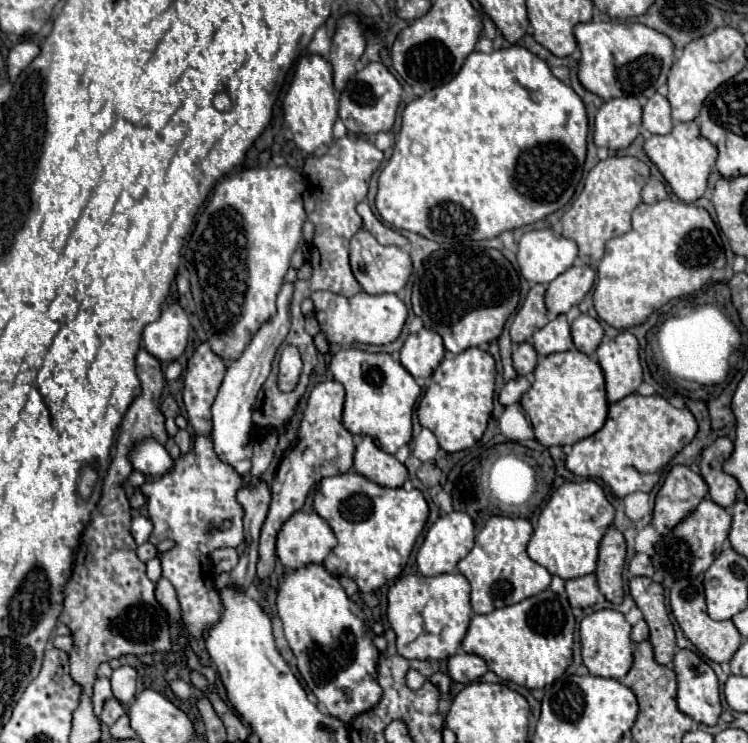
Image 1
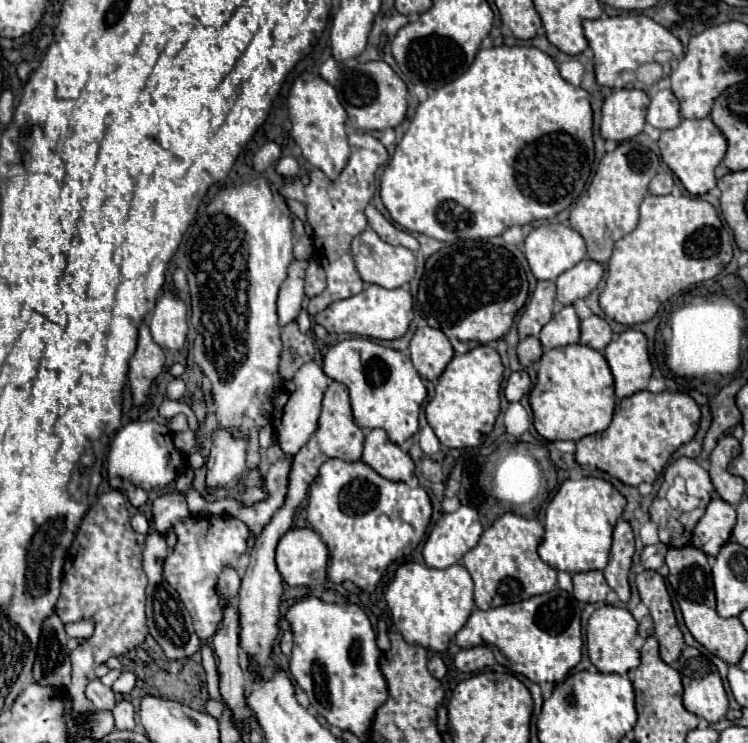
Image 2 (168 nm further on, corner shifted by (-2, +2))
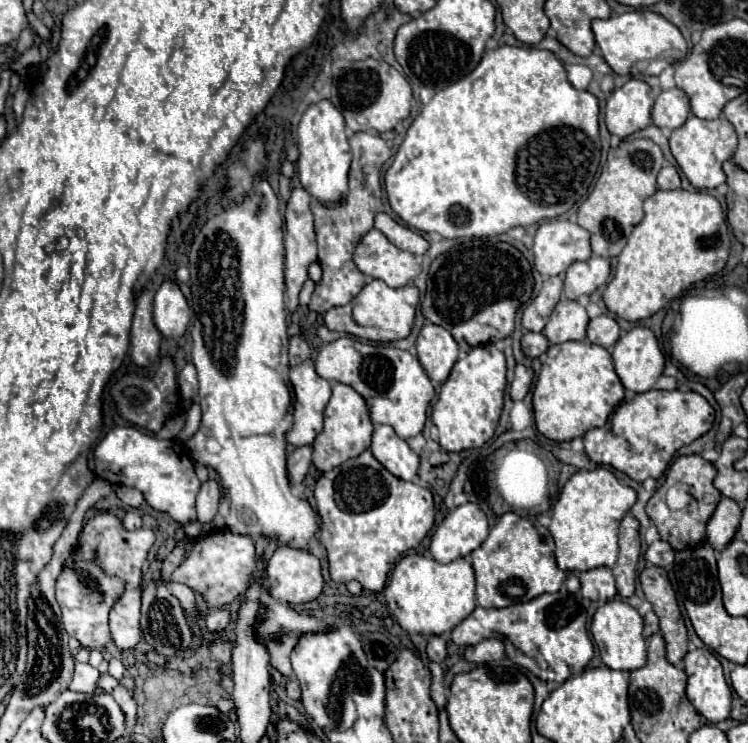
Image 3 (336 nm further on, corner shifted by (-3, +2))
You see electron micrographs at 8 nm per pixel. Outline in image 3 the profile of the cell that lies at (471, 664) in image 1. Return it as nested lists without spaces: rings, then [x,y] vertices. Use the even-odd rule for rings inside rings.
[[[485,639],[477,645],[471,645],[465,649],[463,659],[469,663],[477,663],[477,665],[499,661],[499,659],[503,659],[503,641],[501,639]]]

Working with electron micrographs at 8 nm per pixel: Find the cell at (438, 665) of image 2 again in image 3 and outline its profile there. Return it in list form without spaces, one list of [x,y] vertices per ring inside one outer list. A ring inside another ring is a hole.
[[[429,637],[429,645],[427,645],[427,657],[435,663],[441,663],[445,659],[447,651],[445,651],[445,639],[443,637]]]

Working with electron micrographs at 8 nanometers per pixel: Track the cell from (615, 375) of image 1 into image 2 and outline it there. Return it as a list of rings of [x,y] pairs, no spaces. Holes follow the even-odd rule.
[[[628,329],[616,335],[604,351],[616,383],[616,397],[628,397],[648,387],[652,377],[652,361],[648,339],[642,331]]]

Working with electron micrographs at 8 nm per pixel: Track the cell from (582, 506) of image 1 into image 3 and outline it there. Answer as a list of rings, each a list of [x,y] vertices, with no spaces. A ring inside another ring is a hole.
[[[603,467],[593,471],[575,473],[565,487],[557,503],[553,505],[553,517],[549,531],[555,541],[555,559],[561,571],[589,571],[595,567],[613,567],[617,561],[617,529],[623,515],[637,501],[637,493],[631,487],[621,485],[615,475]]]

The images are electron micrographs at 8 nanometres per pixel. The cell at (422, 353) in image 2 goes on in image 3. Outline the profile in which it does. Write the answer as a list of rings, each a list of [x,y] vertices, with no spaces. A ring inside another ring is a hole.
[[[427,323],[417,337],[417,359],[429,379],[443,383],[457,361],[457,343],[451,333],[439,325]]]

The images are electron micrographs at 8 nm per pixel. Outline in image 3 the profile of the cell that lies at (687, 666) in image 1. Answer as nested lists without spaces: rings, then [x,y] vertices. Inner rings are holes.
[[[695,649],[685,655],[683,665],[685,665],[683,669],[687,673],[687,699],[691,701],[691,705],[711,723],[725,721],[731,713],[731,689],[725,683],[723,669],[721,669],[721,663],[717,661],[717,657],[707,649]]]

